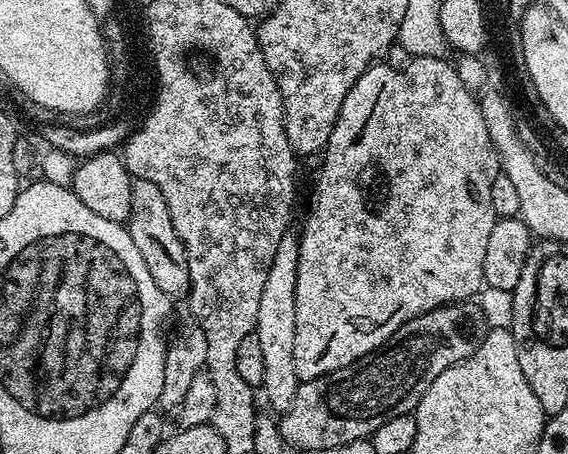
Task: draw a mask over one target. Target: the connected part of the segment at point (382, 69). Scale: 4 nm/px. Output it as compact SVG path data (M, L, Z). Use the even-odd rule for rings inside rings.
M420 56L411 58L410 63L406 63L403 67L389 67L386 61L379 61L374 66L360 76L356 81L356 85L352 85L352 89L346 92L346 96L342 98L340 105L340 113L336 117L336 125L332 129L332 137L328 137L326 142L326 150L321 152L320 160L322 164L318 167L318 176L314 179L314 192L310 195L310 212L306 215L306 220L302 223L302 235L297 236L298 241L298 272L296 273L296 345L294 346L294 364L296 365L296 377L300 381L315 379L316 377L324 377L328 373L332 373L336 369L344 369L348 365L352 365L356 360L362 359L368 353L372 353L380 345L387 343L396 333L396 329L400 329L400 325L404 325L408 321L412 321L416 317L420 317L424 313L428 313L437 307L443 307L449 303L460 303L469 300L471 297L477 296L484 287L482 274L484 273L484 253L488 249L488 236L492 234L492 229L496 222L496 216L492 209L492 181L500 174L500 164L498 162L498 153L490 144L488 137L488 125L484 125L484 117L482 110L478 104L475 92L471 88L464 85L464 81L460 81L457 66L453 62L445 59L437 59L436 57Z

